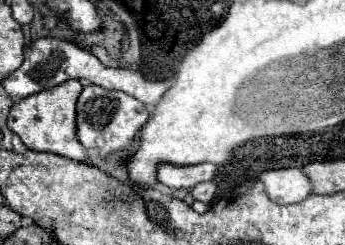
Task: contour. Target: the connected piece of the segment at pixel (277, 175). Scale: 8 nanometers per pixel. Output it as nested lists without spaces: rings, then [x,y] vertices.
[[[297,167],[269,169],[261,173],[259,179],[265,185],[265,193],[269,195],[269,199],[277,205],[299,203],[311,195],[311,183]]]

